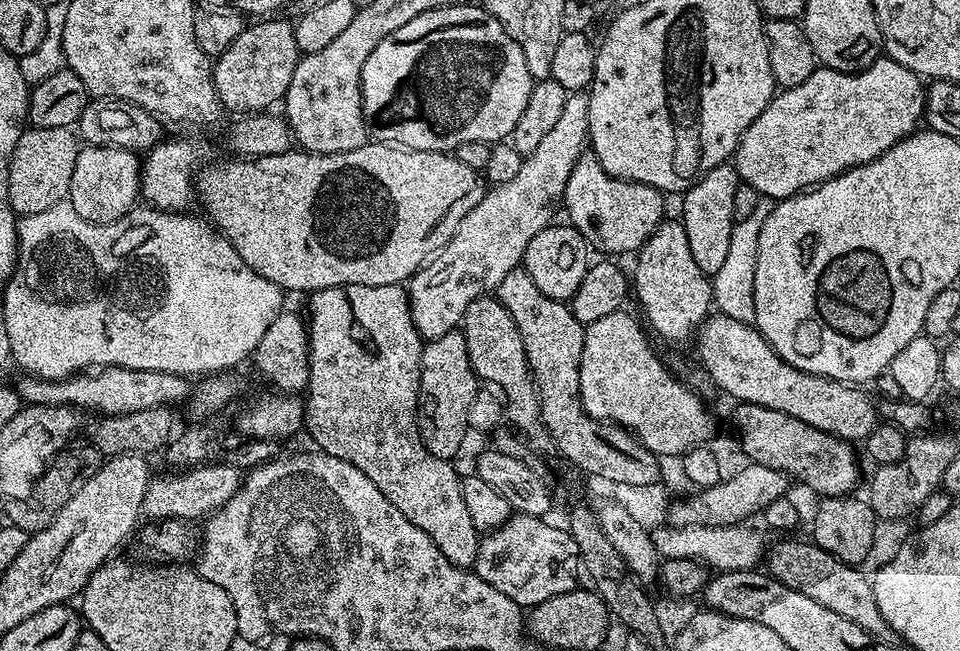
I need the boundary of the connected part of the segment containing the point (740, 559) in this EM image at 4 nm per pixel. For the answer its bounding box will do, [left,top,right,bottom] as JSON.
[652,523,766,572]

